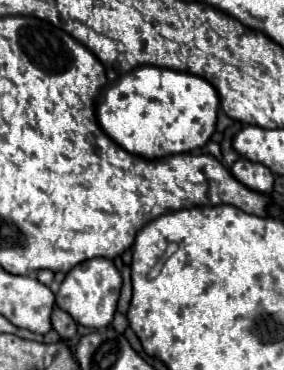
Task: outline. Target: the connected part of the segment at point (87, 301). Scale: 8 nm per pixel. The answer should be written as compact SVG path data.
M94 258L78 264L66 274L56 294L56 304L64 312L68 312L76 324L82 324L88 328L106 328L114 318L120 288L122 288L122 276L120 276L120 270L114 266L114 262L108 258Z

